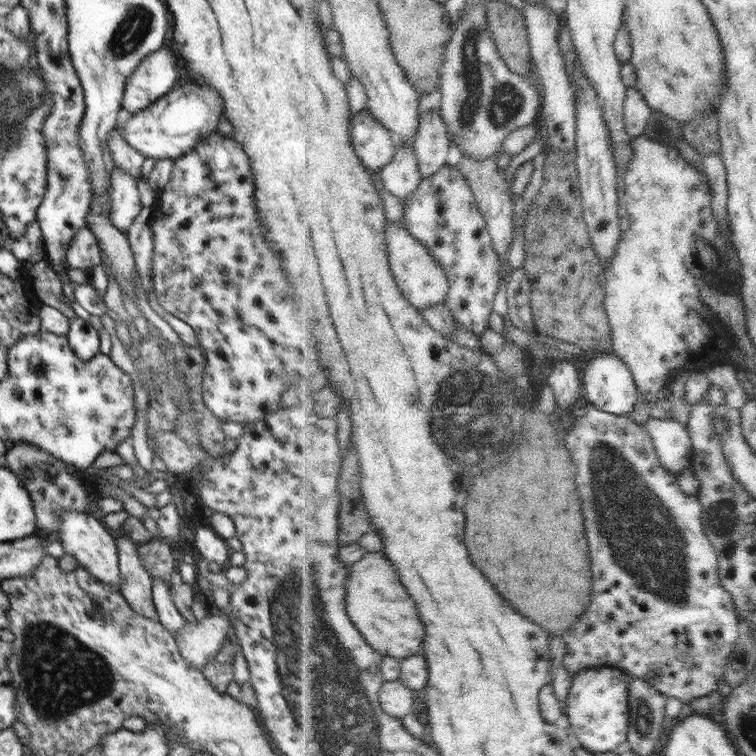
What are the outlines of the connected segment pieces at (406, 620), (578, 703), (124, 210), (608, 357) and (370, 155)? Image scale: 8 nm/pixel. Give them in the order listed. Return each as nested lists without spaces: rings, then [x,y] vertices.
[[[386,550],[366,553],[354,565],[348,580],[347,607],[367,641],[385,655],[406,659],[424,653],[428,632],[418,602],[402,581],[398,567]]]
[[[600,665],[586,667],[573,677],[569,700],[565,703],[566,714],[578,733],[581,745],[601,755],[603,752],[617,752],[628,742],[631,728],[630,689],[634,676],[618,666]]]
[[[118,166],[114,167],[110,173],[112,187],[108,193],[112,202],[109,219],[124,234],[128,234],[128,227],[132,225],[134,217],[143,207],[136,187],[137,179]]]
[[[598,352],[585,369],[584,383],[585,398],[587,402],[595,404],[598,409],[612,412],[619,416],[631,415],[640,405],[639,385],[631,366],[627,364],[616,352]]]
[[[368,108],[354,115],[351,131],[356,150],[367,167],[384,173],[398,153],[398,141],[392,129]]]

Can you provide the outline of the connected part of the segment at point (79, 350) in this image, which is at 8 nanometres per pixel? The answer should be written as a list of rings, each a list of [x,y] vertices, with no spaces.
[[[76,316],[69,320],[67,339],[75,353],[81,360],[91,360],[100,353],[100,338],[94,324]]]

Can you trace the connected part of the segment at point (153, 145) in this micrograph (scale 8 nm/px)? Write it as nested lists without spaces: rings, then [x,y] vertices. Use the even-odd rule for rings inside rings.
[[[190,82],[180,88],[172,87],[168,94],[155,100],[148,108],[138,114],[130,114],[130,118],[120,126],[120,131],[126,142],[145,158],[174,160],[195,149],[208,132],[216,131],[221,114],[224,118],[224,103],[220,102],[218,91],[212,85]]]

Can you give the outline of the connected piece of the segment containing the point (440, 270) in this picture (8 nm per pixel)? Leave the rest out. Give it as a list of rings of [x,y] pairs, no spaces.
[[[390,221],[387,234],[388,256],[390,256],[392,270],[408,299],[420,310],[438,303],[447,303],[451,280],[448,278],[446,268],[434,256],[431,248],[428,248],[423,240],[416,238],[406,224],[400,225],[396,221]]]

